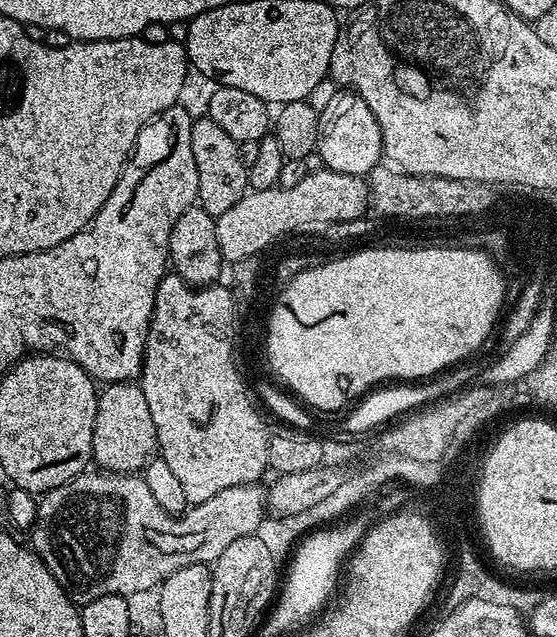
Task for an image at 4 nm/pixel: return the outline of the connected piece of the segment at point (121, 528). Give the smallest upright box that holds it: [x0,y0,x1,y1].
[29,472,265,607]

